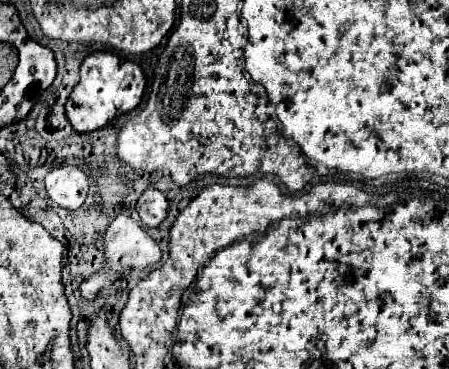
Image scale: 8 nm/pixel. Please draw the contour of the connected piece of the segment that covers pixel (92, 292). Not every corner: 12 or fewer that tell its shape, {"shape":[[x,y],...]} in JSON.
{"shape":[[128,215],[104,235],[106,265],[80,283],[86,301],[128,271],[162,259],[158,243]]}

